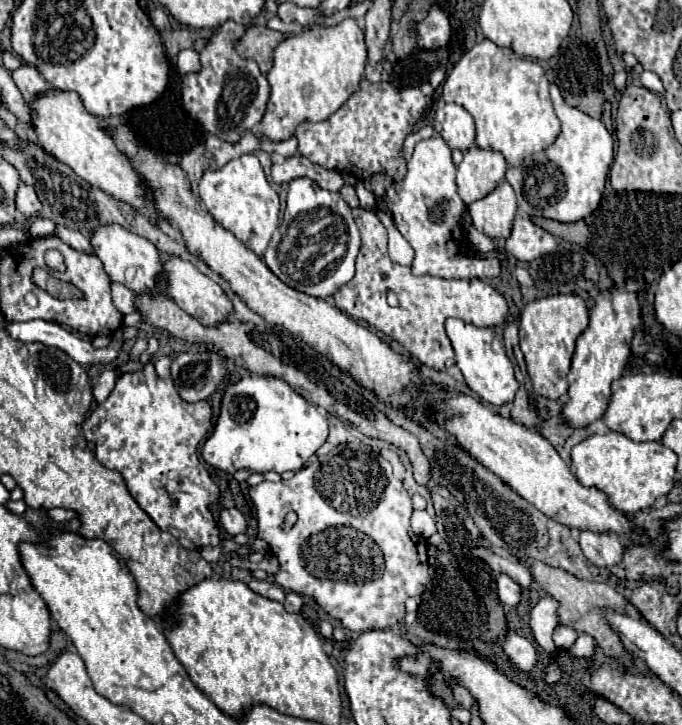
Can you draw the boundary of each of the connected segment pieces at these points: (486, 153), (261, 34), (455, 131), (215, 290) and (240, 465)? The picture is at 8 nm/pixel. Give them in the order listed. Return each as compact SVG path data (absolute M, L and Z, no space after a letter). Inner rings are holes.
M472 146L464 154L464 160L460 162L456 176L458 192L464 204L468 206L470 202L492 192L498 186L498 182L504 180L506 166L506 158L500 152Z
M250 26L244 36L234 44L240 58L254 60L262 74L266 74L272 66L272 52L278 42L282 42L282 34L268 30L266 26Z
M440 102L436 106L432 126L448 142L450 148L458 148L462 152L468 150L476 140L472 116L456 104Z
M172 258L172 260L164 262L164 268L168 272L166 292L184 312L194 316L204 326L220 326L220 322L232 320L232 312L234 312L232 300L226 296L226 292L214 280L204 276L194 264L180 260L180 258Z
M246 374L224 390L220 414L212 434L202 446L202 458L228 474L238 470L266 472L298 472L302 464L326 442L328 420L302 394L292 390L288 382L276 376Z

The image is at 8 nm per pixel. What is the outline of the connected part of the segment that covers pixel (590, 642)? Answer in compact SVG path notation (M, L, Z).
M580 634L578 640L574 642L574 646L568 652L572 656L576 656L576 658L588 658L588 656L592 656L592 652L594 652L594 638L588 636L588 634Z

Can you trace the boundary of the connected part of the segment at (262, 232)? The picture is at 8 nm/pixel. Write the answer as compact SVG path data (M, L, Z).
M254 154L234 158L222 168L206 168L198 182L198 194L214 220L230 230L254 254L264 254L272 234L280 226L280 198L268 184L266 174Z

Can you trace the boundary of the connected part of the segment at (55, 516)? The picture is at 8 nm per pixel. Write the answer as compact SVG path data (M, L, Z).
M52 508L52 510L48 510L48 518L54 520L54 522L58 522L58 524L68 522L68 520L72 520L74 516L76 516L74 512L70 512L70 510L62 510L62 508Z

